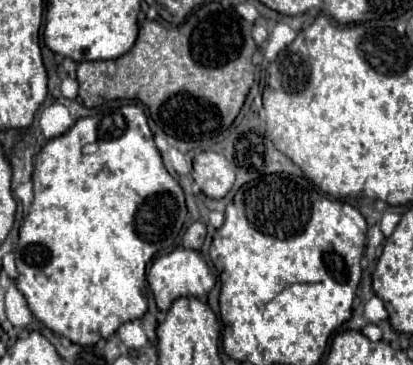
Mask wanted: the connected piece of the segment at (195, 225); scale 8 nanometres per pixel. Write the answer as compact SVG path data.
M192 222L184 234L184 248L192 248L192 250L200 250L200 246L204 244L206 238L206 226L204 222Z

